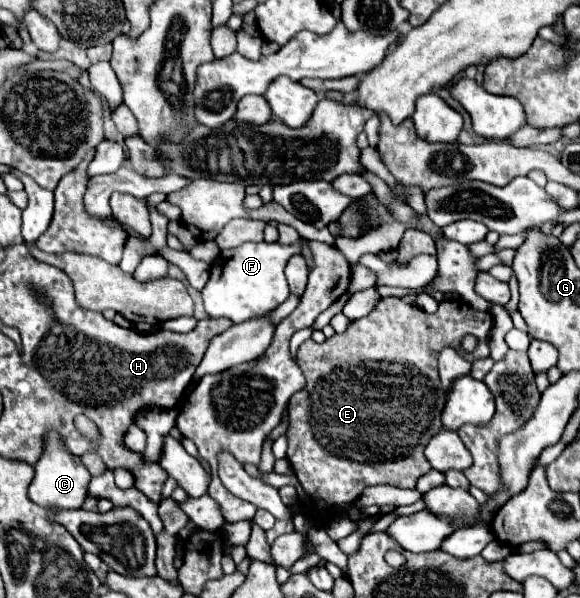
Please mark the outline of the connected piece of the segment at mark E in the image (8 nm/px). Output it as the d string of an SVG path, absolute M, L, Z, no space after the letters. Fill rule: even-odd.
M380 298L378 306L374 308L374 312L366 318L360 318L356 322L350 322L346 332L344 334L334 334L330 340L326 340L324 344L316 344L314 340L306 340L300 348L298 348L298 354L296 354L296 362L300 366L300 370L304 372L306 376L306 386L302 390L298 390L292 398L290 398L290 404L288 404L288 416L290 416L290 426L288 426L288 454L286 458L290 460L292 468L294 468L294 474L302 486L302 490L306 492L308 496L308 502L314 506L314 508L320 508L320 510L326 510L328 514L334 514L336 508L340 506L346 506L354 500L360 498L364 486L376 486L376 484L390 484L390 486L396 486L396 488L416 488L416 480L426 474L432 466L430 462L426 460L424 456L424 446L428 444L428 440L438 432L438 428L442 428L442 422L440 422L440 414L442 414L442 408L446 404L446 392L442 390L442 384L440 384L440 378L438 378L438 360L436 360L436 354L448 344L452 348L460 346L462 344L462 338L466 334L472 334L474 338L478 338L478 346L474 348L472 354L464 354L468 360L476 360L476 358L486 358L490 356L490 348L488 348L488 342L486 342L486 336L492 328L492 316L488 312L478 312L474 308L470 308L470 304L466 302L460 302L460 300L446 300L438 306L438 312L434 314L426 314L424 310L420 310L418 306L414 304L406 304L404 300L400 298Z

